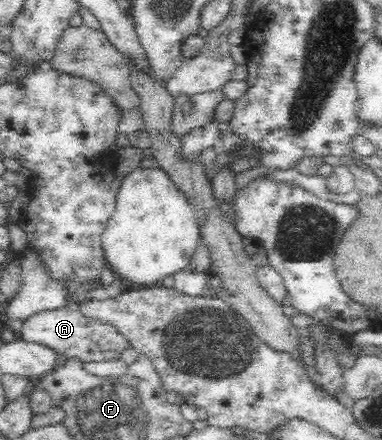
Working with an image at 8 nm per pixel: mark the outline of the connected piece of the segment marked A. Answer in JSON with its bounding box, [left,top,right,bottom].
[18,307,129,362]

